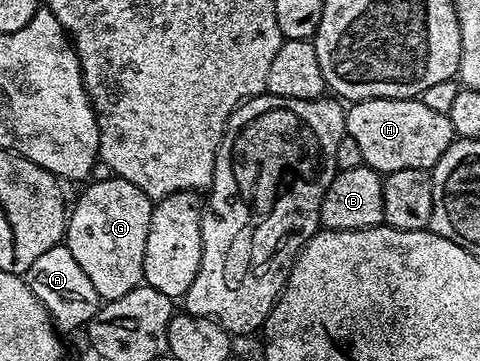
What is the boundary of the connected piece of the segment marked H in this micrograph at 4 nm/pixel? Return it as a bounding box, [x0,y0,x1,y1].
[345,97,455,175]

